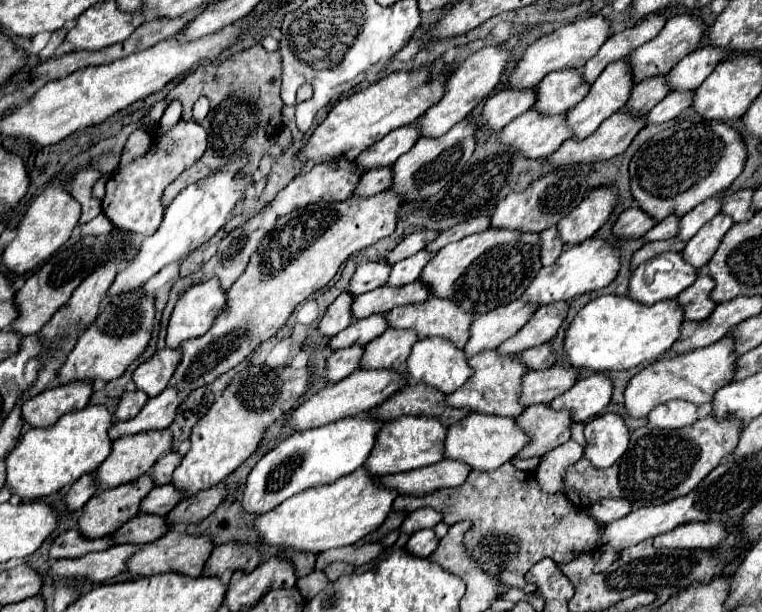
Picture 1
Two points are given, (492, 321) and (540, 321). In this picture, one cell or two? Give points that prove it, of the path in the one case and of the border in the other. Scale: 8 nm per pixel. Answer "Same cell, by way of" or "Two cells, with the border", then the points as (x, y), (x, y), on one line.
Two cells, with the border (496, 350), (505, 340), (514, 336), (523, 328), (530, 320), (530, 317), (537, 311), (538, 307)

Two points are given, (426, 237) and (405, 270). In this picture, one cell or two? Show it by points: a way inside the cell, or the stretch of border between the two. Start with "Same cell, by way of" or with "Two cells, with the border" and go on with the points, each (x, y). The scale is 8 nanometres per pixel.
Two cells, with the border (392, 265), (425, 249)

